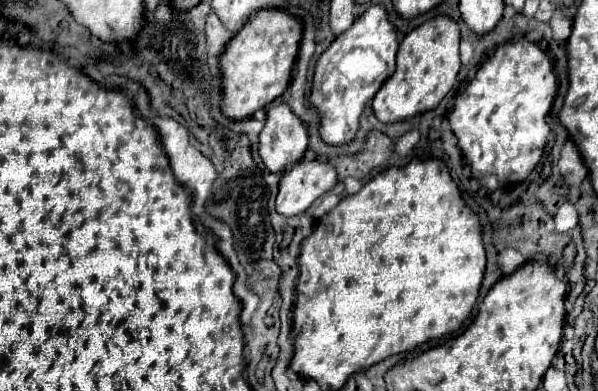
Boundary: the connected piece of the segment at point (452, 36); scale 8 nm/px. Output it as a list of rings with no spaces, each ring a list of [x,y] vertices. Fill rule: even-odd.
[[[436,18],[412,30],[398,48],[396,72],[392,74],[392,78],[388,78],[388,82],[376,92],[372,100],[376,118],[384,124],[392,124],[434,110],[440,104],[440,100],[450,92],[460,72],[458,44],[458,24],[454,24],[448,18]]]

